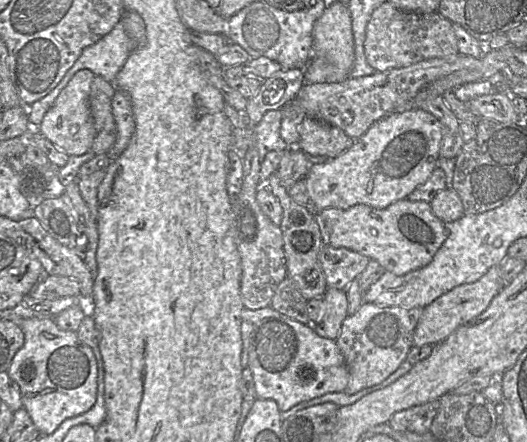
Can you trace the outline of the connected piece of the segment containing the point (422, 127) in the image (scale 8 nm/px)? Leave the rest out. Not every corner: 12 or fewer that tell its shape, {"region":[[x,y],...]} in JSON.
{"region":[[412,108],[311,164],[311,210],[384,209],[437,167],[440,122]]}

